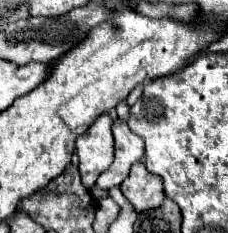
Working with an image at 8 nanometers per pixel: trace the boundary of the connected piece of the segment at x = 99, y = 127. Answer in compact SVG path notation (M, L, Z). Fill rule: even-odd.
M103 113L101 117L95 119L95 123L83 133L75 147L79 155L79 173L81 173L81 183L89 189L95 185L97 177L107 171L113 163L115 155L115 141L113 141L113 119Z

